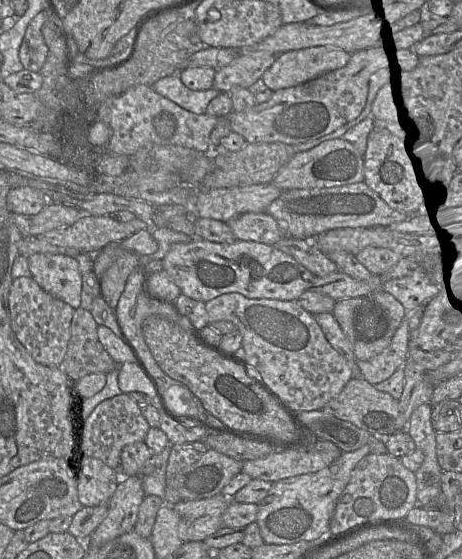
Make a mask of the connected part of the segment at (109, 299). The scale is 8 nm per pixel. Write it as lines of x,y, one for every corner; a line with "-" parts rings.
126,251
113,261
100,278
100,293
107,304
114,310
123,293
130,272
139,264
138,255

